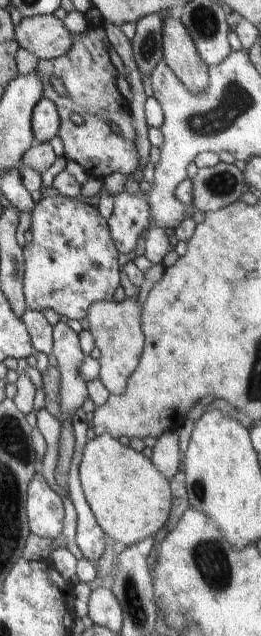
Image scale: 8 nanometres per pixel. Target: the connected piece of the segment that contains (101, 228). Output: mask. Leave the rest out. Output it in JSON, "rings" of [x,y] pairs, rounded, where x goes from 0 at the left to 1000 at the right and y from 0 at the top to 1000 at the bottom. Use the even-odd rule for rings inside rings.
{"rings":[[[207,307],[157,314],[130,327],[119,341],[123,381],[84,388],[92,403],[88,462],[107,487],[161,489],[199,484],[268,503],[314,503],[360,475],[414,475],[460,448],[460,417],[452,393],[421,371],[421,360],[368,325],[238,307]]]}

